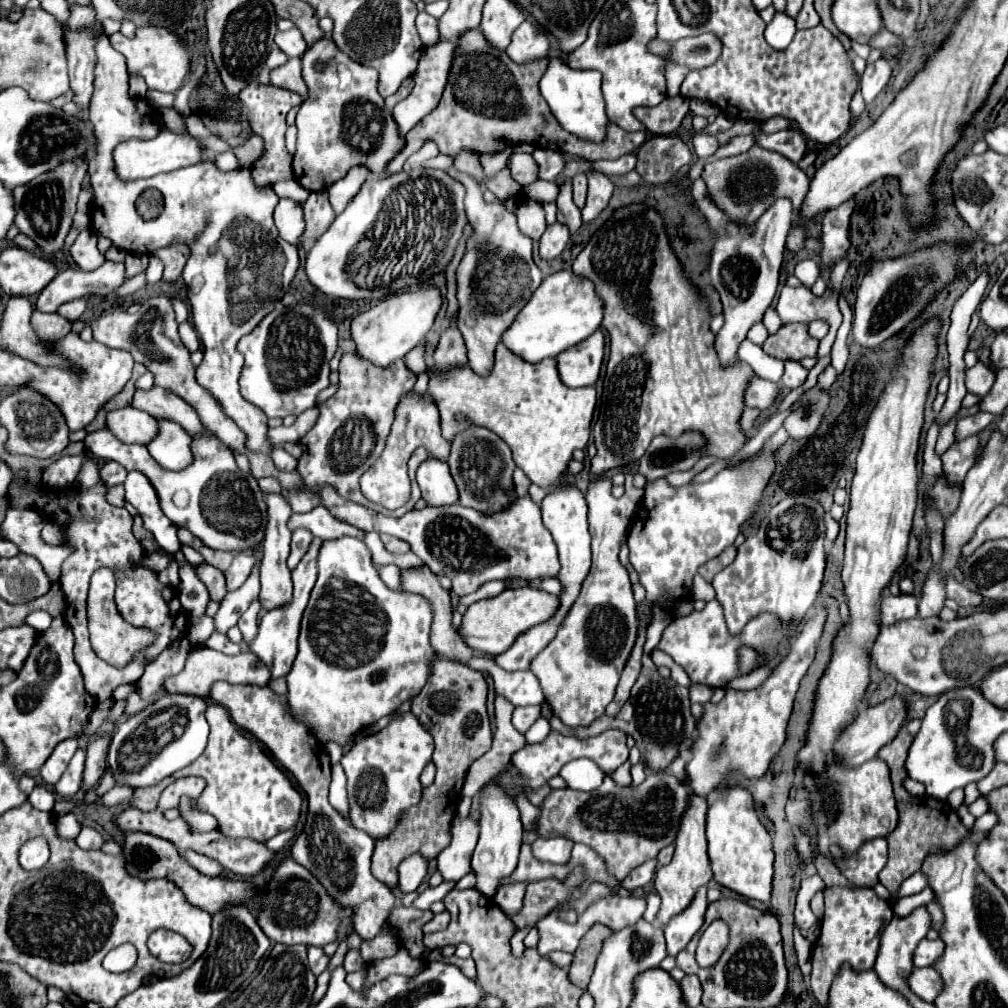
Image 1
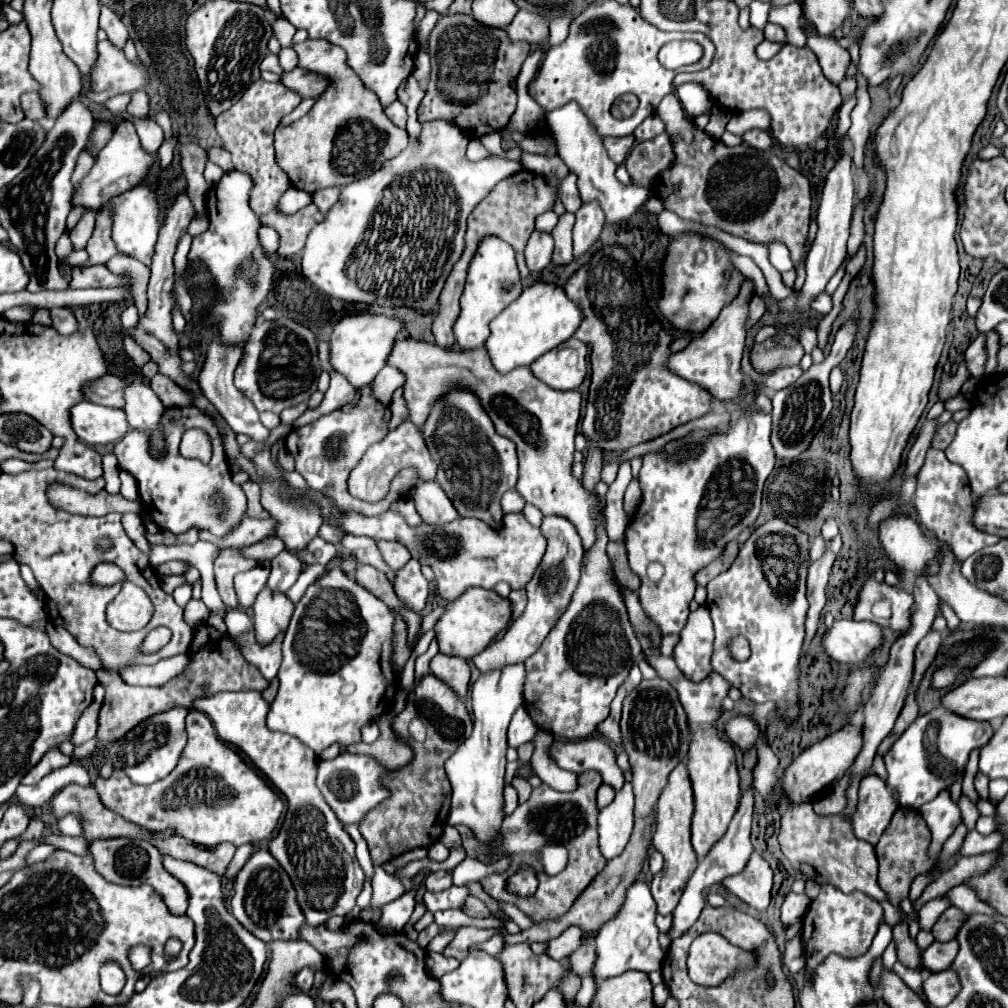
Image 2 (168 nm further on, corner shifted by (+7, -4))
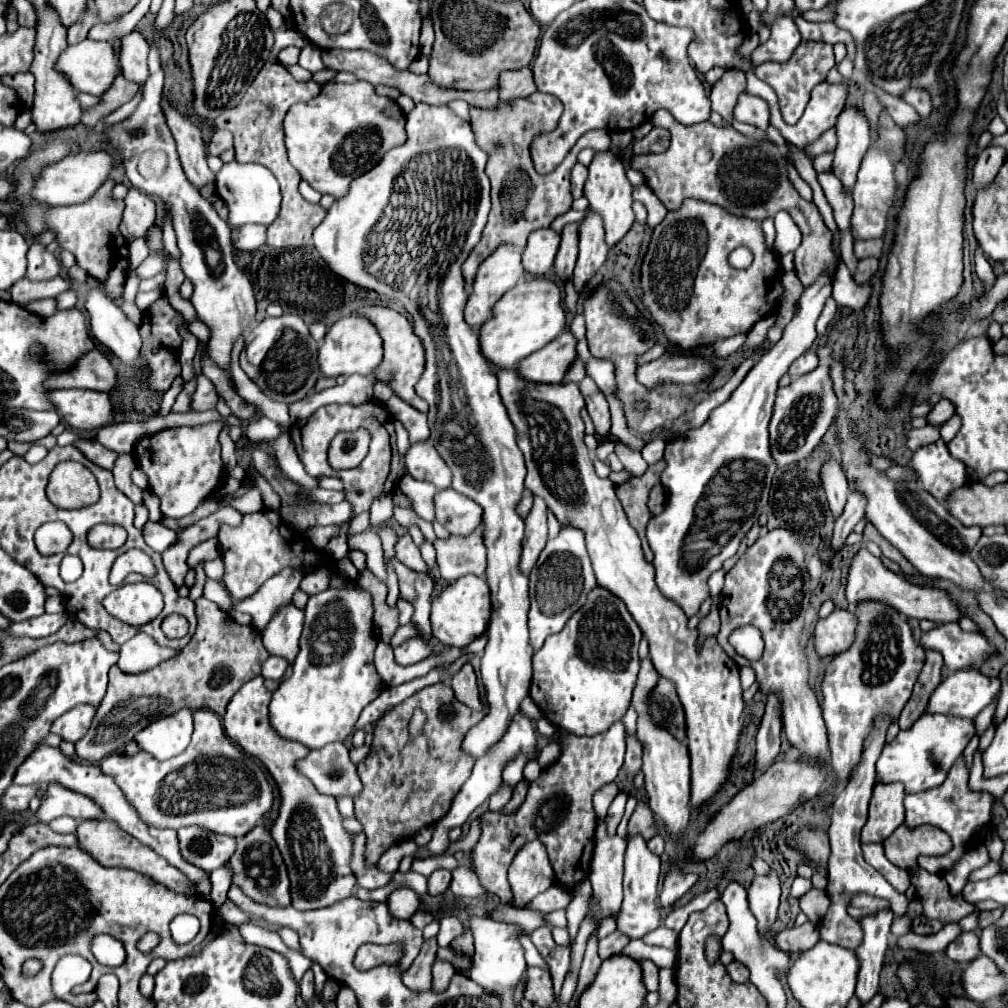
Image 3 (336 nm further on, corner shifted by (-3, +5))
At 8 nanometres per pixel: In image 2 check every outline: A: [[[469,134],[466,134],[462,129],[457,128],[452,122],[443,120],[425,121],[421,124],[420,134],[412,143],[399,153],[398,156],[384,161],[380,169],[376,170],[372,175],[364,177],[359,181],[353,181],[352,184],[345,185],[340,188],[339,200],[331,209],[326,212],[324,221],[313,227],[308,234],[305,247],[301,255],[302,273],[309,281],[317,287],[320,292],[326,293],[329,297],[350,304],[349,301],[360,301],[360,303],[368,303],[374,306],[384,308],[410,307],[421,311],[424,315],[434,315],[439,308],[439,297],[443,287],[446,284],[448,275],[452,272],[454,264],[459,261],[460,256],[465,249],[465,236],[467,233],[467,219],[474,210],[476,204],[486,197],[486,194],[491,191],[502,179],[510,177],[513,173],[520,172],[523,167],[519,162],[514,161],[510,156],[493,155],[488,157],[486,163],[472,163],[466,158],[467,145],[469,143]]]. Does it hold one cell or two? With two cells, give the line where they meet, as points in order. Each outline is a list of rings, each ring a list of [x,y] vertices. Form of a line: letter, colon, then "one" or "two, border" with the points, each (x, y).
A: one

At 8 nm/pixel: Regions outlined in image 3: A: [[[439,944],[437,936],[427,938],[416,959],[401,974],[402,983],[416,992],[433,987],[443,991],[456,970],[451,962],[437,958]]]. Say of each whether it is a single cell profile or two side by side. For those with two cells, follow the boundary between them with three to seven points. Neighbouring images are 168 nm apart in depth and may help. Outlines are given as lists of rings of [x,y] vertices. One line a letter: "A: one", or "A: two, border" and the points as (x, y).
A: two, border (437, 958), (431, 965), (432, 986)

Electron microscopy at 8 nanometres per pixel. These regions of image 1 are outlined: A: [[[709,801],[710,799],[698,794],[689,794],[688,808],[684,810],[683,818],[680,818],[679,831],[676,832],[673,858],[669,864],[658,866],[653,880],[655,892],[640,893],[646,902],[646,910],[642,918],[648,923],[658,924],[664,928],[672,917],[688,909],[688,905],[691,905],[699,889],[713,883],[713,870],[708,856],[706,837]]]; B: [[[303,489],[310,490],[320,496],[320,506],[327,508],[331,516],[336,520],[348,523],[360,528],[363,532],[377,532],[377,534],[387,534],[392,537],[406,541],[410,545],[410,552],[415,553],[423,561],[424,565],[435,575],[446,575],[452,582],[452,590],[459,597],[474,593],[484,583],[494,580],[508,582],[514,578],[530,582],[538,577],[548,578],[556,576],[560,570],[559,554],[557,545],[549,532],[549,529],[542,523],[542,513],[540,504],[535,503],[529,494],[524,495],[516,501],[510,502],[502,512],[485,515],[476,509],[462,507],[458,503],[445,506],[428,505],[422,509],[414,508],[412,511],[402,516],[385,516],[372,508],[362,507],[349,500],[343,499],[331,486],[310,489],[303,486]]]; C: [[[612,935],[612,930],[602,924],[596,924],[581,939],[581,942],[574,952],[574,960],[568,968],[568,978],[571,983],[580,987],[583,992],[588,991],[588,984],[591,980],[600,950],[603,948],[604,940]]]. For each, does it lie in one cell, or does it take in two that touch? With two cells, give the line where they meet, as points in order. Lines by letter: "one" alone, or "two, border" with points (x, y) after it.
A: two, border (655, 891), (661, 899), (655, 916), (656, 923)
B: one
C: one

